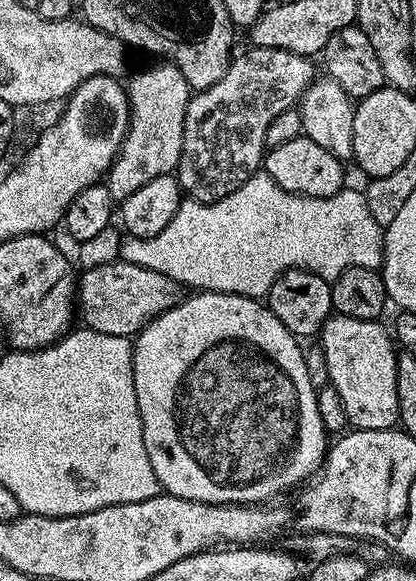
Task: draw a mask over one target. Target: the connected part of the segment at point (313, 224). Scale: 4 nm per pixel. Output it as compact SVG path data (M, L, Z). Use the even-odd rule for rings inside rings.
M256 174L222 201L200 204L193 199L182 199L175 218L151 238L122 235L121 259L157 270L189 290L265 298L272 284L290 268L305 269L330 282L351 267L380 269L385 259L385 234L371 216L364 191L356 192L352 186L346 186L327 198L296 196L269 176Z

